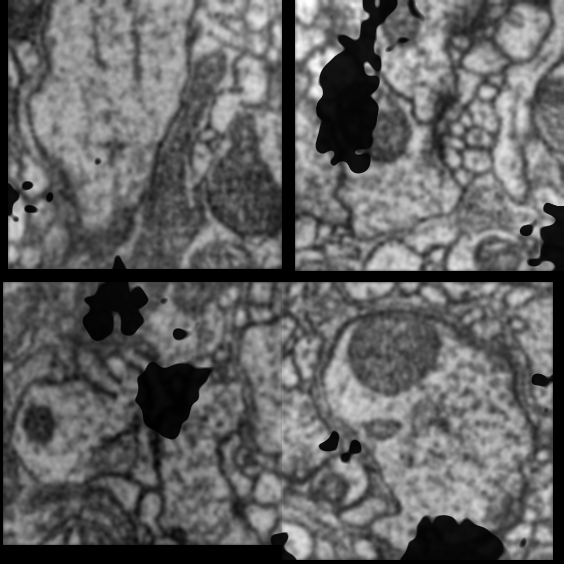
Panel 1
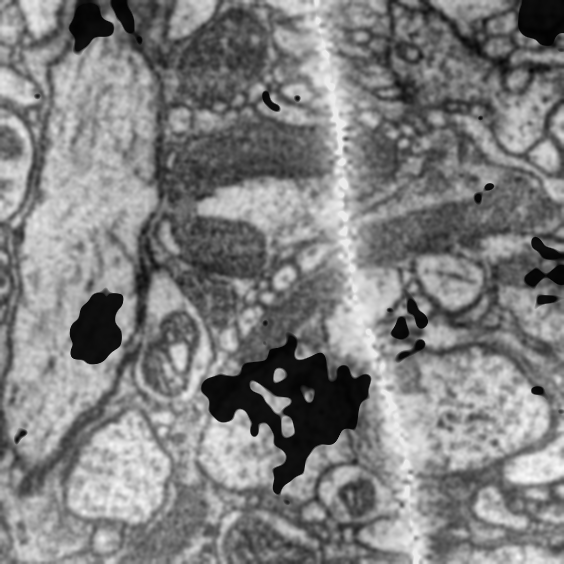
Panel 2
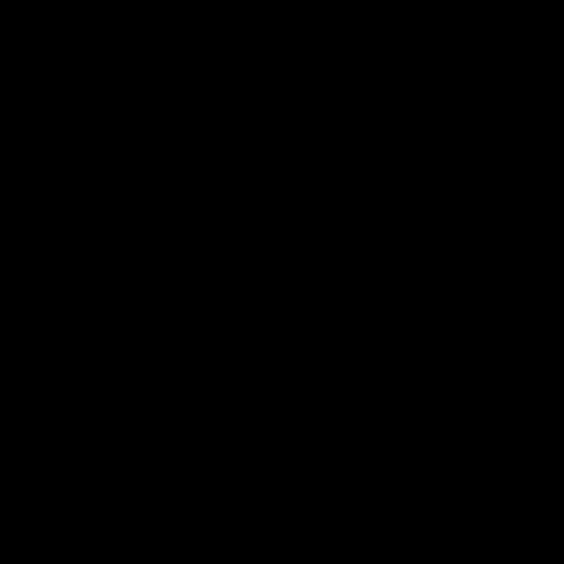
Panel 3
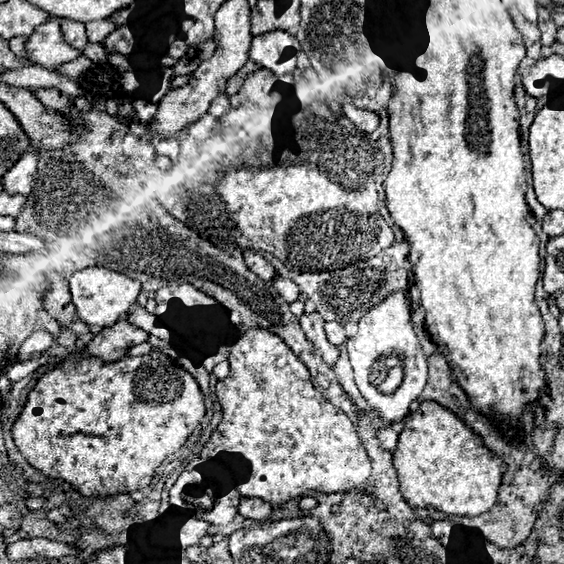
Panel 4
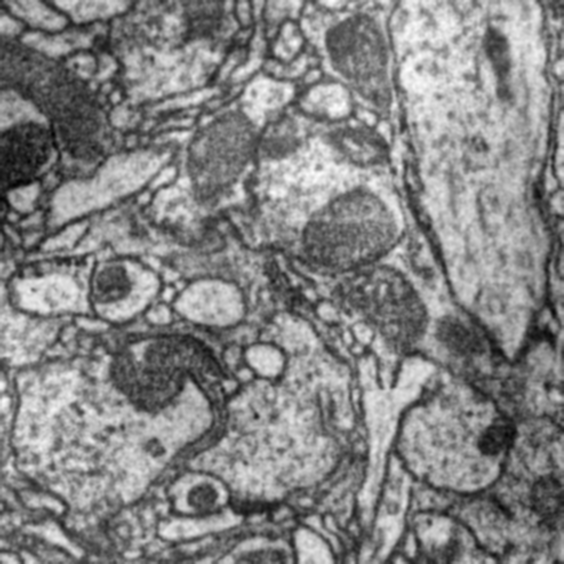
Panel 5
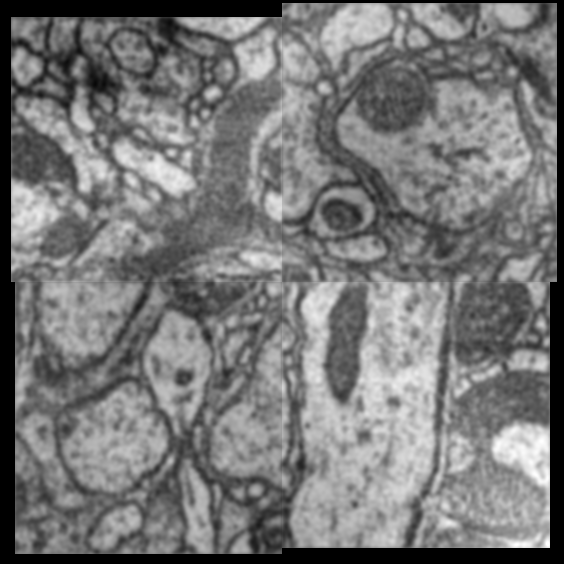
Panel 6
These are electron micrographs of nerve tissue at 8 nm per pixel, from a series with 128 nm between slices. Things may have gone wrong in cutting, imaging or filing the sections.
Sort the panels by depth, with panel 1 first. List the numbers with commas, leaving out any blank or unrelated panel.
1, 5, 6, 4, 2

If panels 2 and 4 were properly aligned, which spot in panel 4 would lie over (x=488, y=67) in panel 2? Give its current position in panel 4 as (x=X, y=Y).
(x=80, y=74)

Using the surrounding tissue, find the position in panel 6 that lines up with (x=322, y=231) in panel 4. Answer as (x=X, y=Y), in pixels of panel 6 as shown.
(x=502, y=492)

